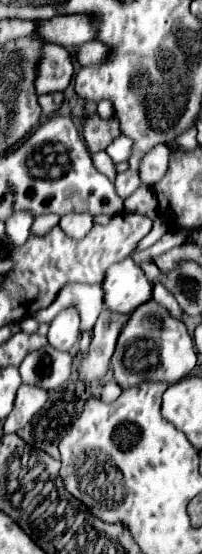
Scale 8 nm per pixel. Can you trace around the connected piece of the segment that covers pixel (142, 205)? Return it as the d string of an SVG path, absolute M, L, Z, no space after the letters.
M142 184L125 200L125 211L145 214L151 220L157 218L157 200L155 199L155 195L155 192L151 188Z

